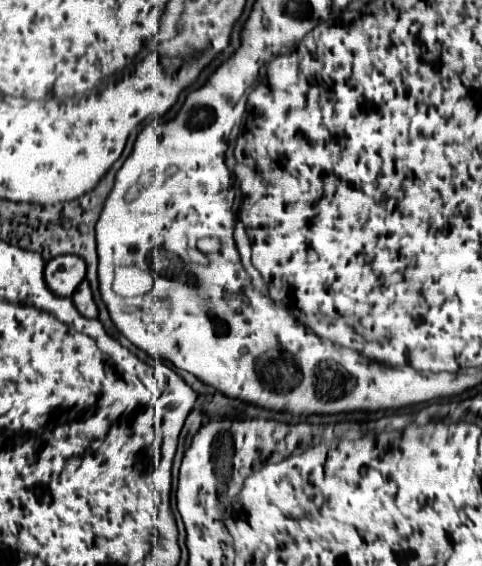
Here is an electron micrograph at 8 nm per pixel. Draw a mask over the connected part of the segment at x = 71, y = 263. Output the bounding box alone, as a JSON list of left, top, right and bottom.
[45,256,85,296]

